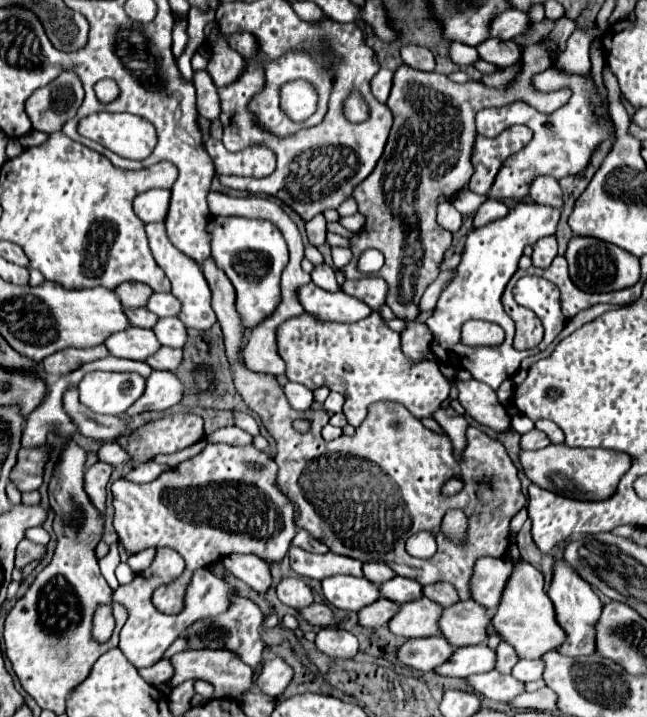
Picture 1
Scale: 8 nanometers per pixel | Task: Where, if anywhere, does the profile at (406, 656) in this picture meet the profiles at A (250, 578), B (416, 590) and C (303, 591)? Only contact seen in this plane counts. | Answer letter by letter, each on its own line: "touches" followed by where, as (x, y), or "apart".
A: apart
B: apart
C: apart

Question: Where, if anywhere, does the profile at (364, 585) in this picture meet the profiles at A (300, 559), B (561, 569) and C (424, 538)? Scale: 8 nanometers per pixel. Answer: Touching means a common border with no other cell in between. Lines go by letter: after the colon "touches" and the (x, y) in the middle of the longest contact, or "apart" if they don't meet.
A: touches (342, 574)
B: apart
C: apart

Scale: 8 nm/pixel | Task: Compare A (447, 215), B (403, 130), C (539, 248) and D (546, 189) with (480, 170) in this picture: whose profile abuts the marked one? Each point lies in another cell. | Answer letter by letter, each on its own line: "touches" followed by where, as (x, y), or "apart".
A: apart
B: touches (471, 160)
C: apart
D: apart

